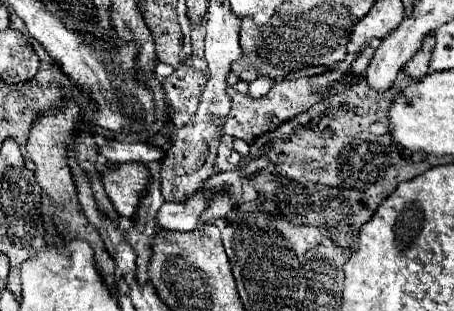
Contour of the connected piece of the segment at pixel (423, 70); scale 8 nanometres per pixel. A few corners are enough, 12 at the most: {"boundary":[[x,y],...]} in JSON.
{"boundary":[[426,35],[422,47],[404,65],[412,79],[428,73],[434,35]]}

